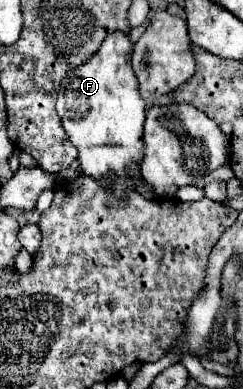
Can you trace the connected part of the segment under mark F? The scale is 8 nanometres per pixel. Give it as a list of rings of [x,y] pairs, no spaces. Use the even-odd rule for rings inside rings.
[[[110,34],[88,64],[78,66],[68,78],[64,78],[56,100],[56,112],[68,140],[78,150],[82,172],[98,182],[110,178],[108,188],[116,198],[128,198],[128,192],[136,190],[136,182],[144,184],[140,164],[144,158],[142,126],[146,104],[138,92],[138,82],[128,62],[132,46],[134,44],[126,34]]]

